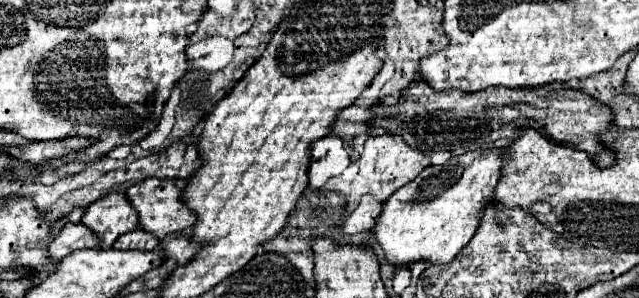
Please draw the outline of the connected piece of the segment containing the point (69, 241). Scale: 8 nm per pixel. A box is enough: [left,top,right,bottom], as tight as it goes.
[48,223,100,261]

